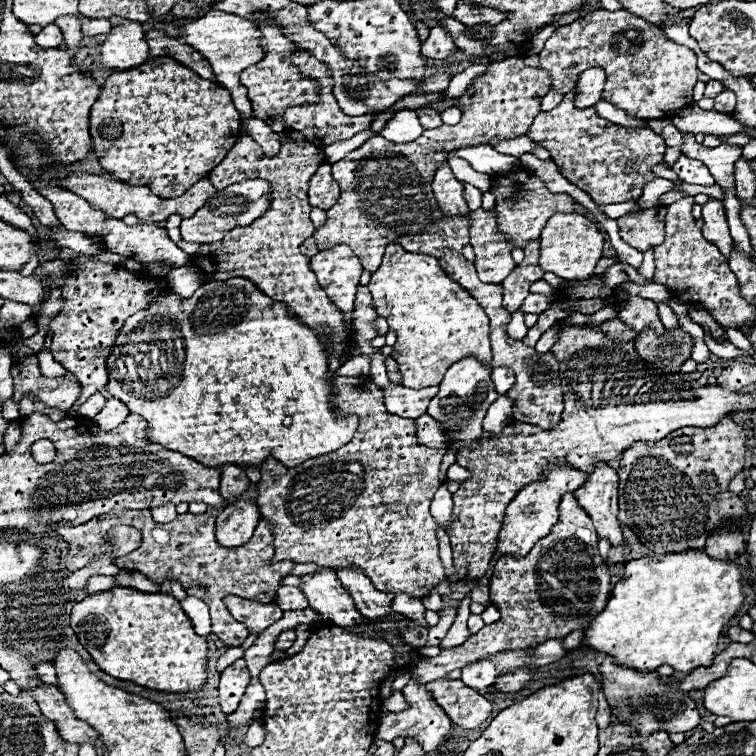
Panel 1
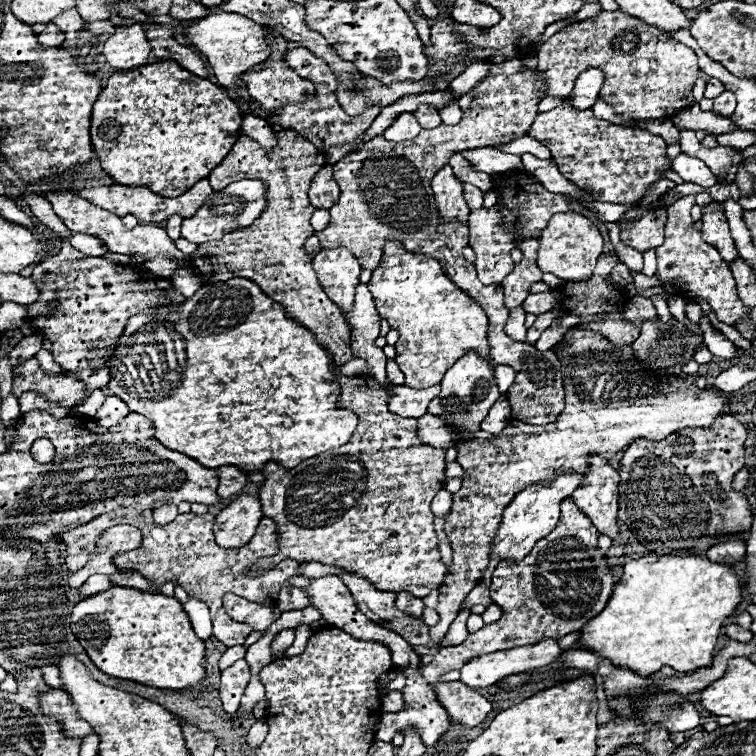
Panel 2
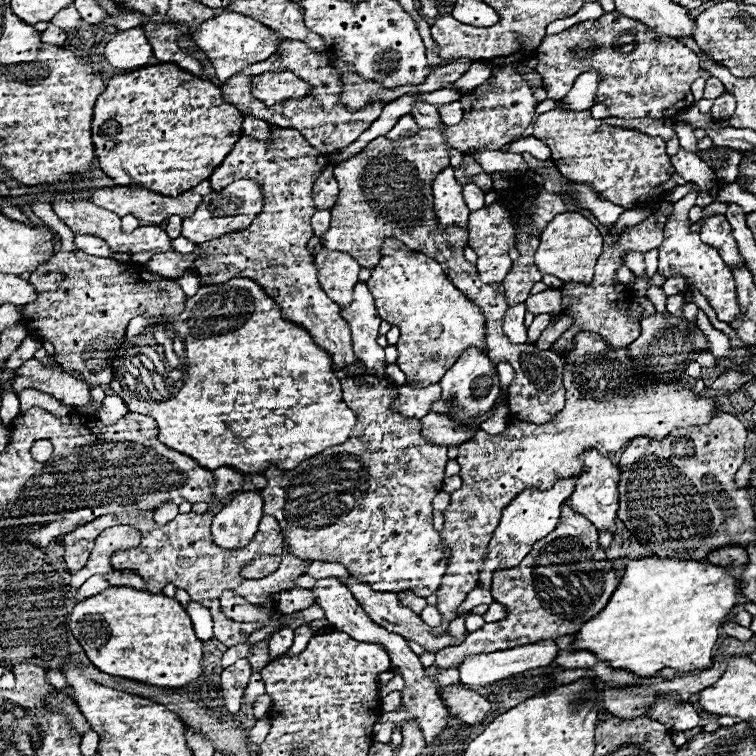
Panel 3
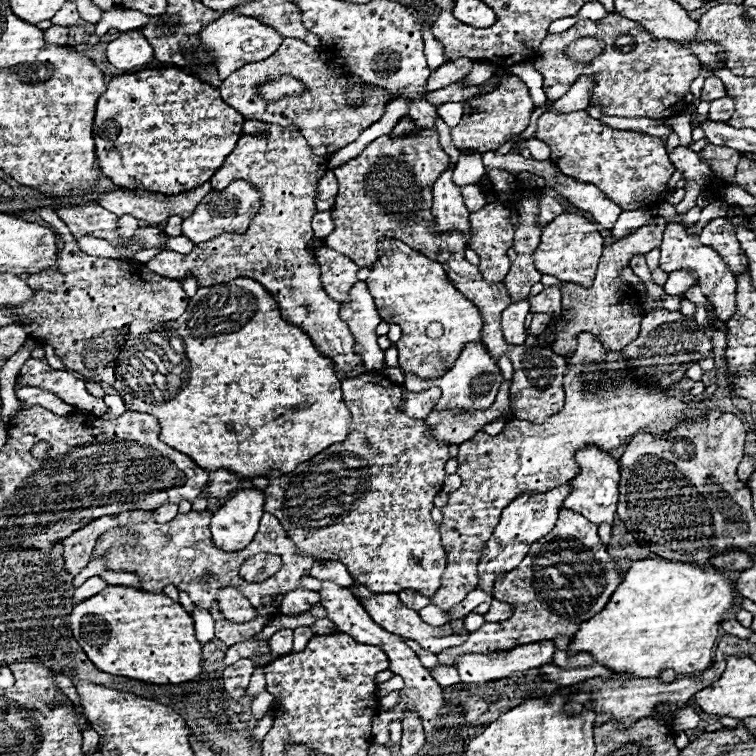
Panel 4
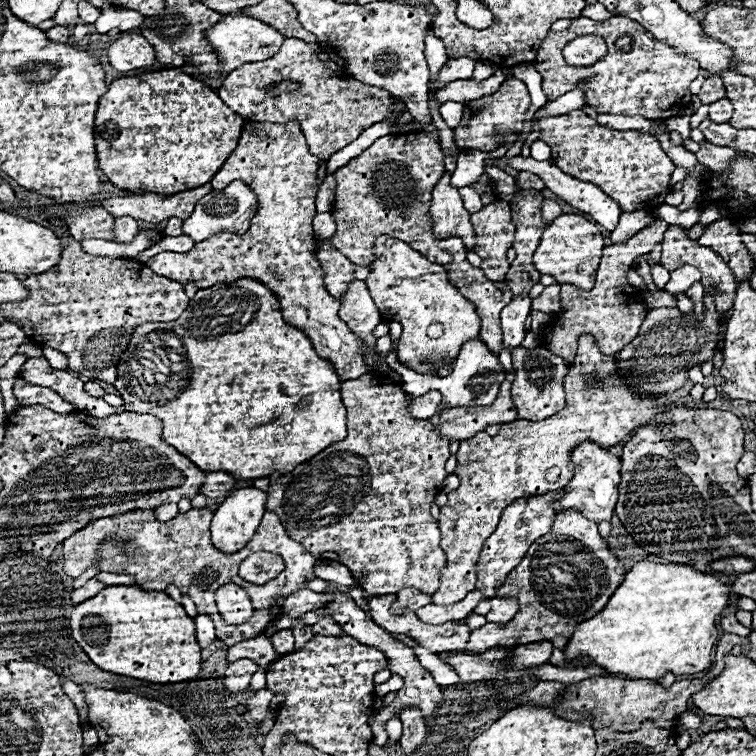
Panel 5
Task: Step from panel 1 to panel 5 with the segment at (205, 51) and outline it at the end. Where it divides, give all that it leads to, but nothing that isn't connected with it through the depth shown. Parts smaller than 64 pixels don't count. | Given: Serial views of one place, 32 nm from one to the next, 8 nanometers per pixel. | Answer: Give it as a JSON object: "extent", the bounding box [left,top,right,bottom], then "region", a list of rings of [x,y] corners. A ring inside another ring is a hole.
{"extent":[206,14,284,74],"region":[[[228,14],[228,16],[224,16],[224,20],[220,24],[216,24],[216,26],[212,26],[206,32],[206,36],[208,36],[208,42],[216,48],[216,54],[220,58],[226,74],[236,70],[240,64],[268,60],[270,56],[274,56],[280,50],[280,46],[284,42],[284,36],[276,28],[272,28],[272,26],[260,22],[260,20],[248,18],[244,14]]]}

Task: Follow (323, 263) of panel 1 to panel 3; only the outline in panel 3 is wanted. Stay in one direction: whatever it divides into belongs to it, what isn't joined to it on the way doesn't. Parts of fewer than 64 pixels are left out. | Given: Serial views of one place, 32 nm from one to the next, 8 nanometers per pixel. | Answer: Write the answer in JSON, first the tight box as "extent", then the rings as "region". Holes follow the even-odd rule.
{"extent":[314,248,360,306],"region":[[[322,248],[314,256],[314,264],[324,292],[340,306],[348,306],[352,302],[352,288],[356,286],[360,272],[356,260],[344,252]]]}

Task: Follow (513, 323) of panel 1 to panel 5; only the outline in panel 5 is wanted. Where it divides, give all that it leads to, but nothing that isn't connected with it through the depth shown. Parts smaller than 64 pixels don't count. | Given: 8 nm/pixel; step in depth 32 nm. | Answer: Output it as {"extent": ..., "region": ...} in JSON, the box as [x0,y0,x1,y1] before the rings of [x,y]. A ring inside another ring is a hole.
{"extent":[500,294,532,374],"region":[[[520,294],[514,296],[510,300],[510,304],[502,310],[502,350],[500,350],[500,362],[506,370],[506,374],[512,368],[512,356],[510,350],[514,350],[526,336],[524,332],[524,320],[530,314],[532,308],[532,300],[528,298],[528,294]]]}

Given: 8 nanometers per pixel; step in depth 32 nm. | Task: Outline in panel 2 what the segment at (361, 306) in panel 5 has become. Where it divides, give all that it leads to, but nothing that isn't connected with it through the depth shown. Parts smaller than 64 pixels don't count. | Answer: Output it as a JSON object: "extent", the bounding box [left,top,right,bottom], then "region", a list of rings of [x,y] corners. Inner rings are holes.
{"extent":[344,284,386,384],"region":[[[366,284],[356,286],[354,304],[348,312],[344,312],[350,328],[352,328],[352,352],[356,358],[364,358],[368,362],[370,374],[380,380],[380,384],[386,384],[386,356],[382,348],[374,344],[374,340],[380,336],[380,316],[374,308],[372,294]]]}

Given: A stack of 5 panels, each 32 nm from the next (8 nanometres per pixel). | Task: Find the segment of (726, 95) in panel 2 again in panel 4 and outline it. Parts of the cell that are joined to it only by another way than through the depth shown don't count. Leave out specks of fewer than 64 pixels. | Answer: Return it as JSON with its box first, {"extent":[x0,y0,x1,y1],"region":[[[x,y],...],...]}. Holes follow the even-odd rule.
{"extent":[708,96,734,122],"region":[[[724,96],[724,98],[714,100],[714,102],[710,104],[710,114],[708,114],[708,118],[714,120],[714,122],[726,122],[726,120],[732,116],[732,112],[734,112],[734,100],[728,98],[728,96]]]}

